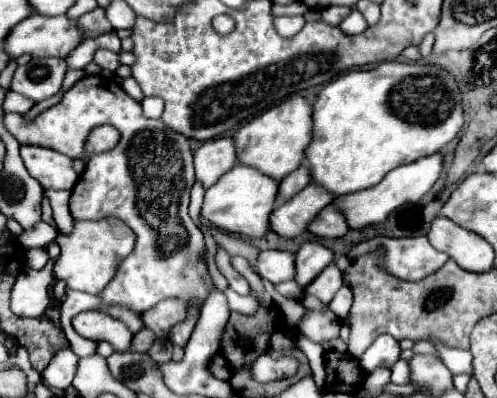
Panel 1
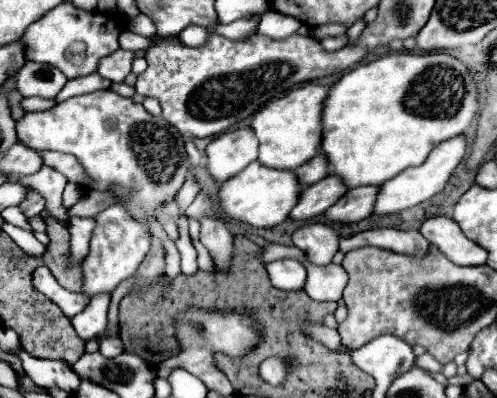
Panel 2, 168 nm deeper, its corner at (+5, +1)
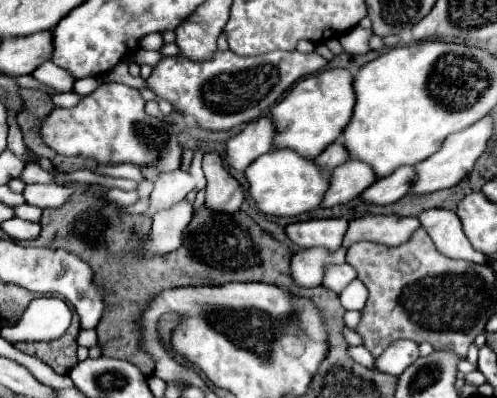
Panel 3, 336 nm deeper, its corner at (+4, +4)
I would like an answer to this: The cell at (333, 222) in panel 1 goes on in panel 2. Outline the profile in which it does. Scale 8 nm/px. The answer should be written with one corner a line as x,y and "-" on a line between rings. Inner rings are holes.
362,186
348,190
334,206
330,206
324,216
336,224
354,224
372,214
372,200
376,196
376,186

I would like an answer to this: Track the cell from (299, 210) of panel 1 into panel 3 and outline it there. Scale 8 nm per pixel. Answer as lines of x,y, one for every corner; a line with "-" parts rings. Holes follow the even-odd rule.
349,159
345,161
345,165
339,165
331,173
331,185
321,201
321,207
335,207
335,205
347,203
359,197
375,181
377,181
377,175
371,165
359,159

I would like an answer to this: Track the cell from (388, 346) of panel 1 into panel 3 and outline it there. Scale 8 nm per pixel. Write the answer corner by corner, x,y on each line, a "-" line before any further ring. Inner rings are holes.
409,339
395,341
385,349
385,353
377,359
377,369
389,375
401,375
415,359
419,357
419,345

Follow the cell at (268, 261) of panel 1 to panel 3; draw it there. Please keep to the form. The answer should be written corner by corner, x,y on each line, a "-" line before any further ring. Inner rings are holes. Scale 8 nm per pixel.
325,247
301,249
291,259
291,271
293,271
295,283
299,283
301,287
321,285
321,281
325,277
325,267
345,263
345,253
347,253
345,247
341,247
333,253

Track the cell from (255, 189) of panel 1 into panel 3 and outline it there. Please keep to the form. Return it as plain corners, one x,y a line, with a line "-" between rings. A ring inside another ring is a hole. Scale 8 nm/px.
283,147
261,155
245,169
245,173
249,181
249,195
257,203
259,211
275,217
295,217
317,209
329,189
329,175
313,159

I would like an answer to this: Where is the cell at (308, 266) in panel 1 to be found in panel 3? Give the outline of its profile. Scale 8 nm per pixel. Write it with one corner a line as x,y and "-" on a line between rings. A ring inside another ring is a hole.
309,219
309,221
297,221
289,223
285,227
289,239
297,243
299,247
327,247
327,249
339,249
347,231
347,219

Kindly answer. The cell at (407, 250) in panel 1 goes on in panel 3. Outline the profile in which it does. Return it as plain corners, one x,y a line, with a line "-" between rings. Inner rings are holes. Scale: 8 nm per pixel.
363,215
349,221
349,229
343,239
343,245
351,247
357,241
373,241
373,243
385,243
389,247
395,247
405,243
417,227
419,227
417,217

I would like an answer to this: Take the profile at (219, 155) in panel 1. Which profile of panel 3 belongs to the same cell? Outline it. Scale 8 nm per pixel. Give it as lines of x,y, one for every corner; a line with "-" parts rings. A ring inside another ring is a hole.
263,115
249,123
237,137
233,137
227,143
227,157
229,165
243,171
249,163
253,163
257,157
269,153
273,149
273,137
275,135
275,123
269,119
269,115

